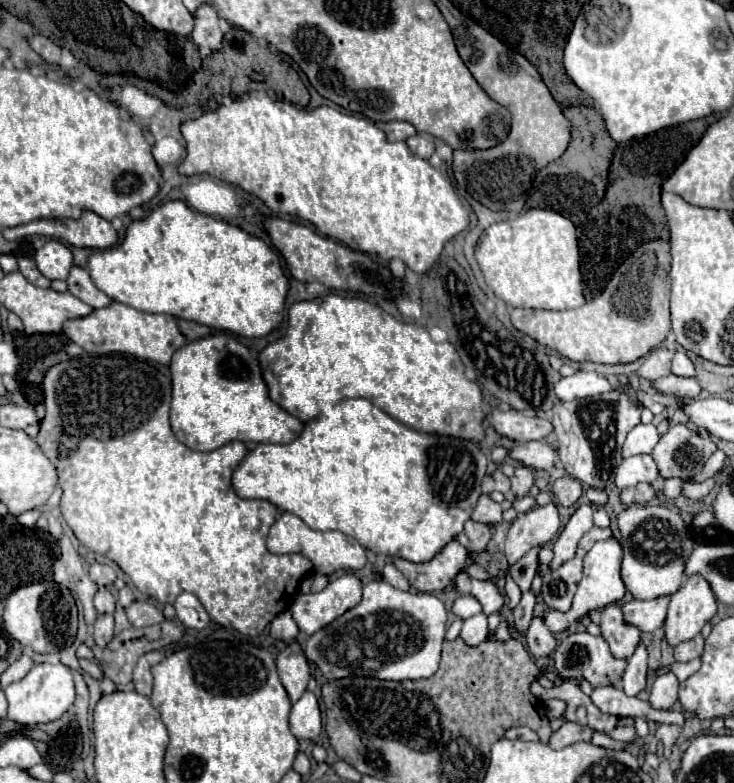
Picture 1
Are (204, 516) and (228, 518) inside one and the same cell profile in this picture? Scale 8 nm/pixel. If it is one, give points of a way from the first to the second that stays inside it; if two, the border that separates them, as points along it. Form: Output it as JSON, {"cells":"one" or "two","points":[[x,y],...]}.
{"cells":"one","points":[[215,528]]}

